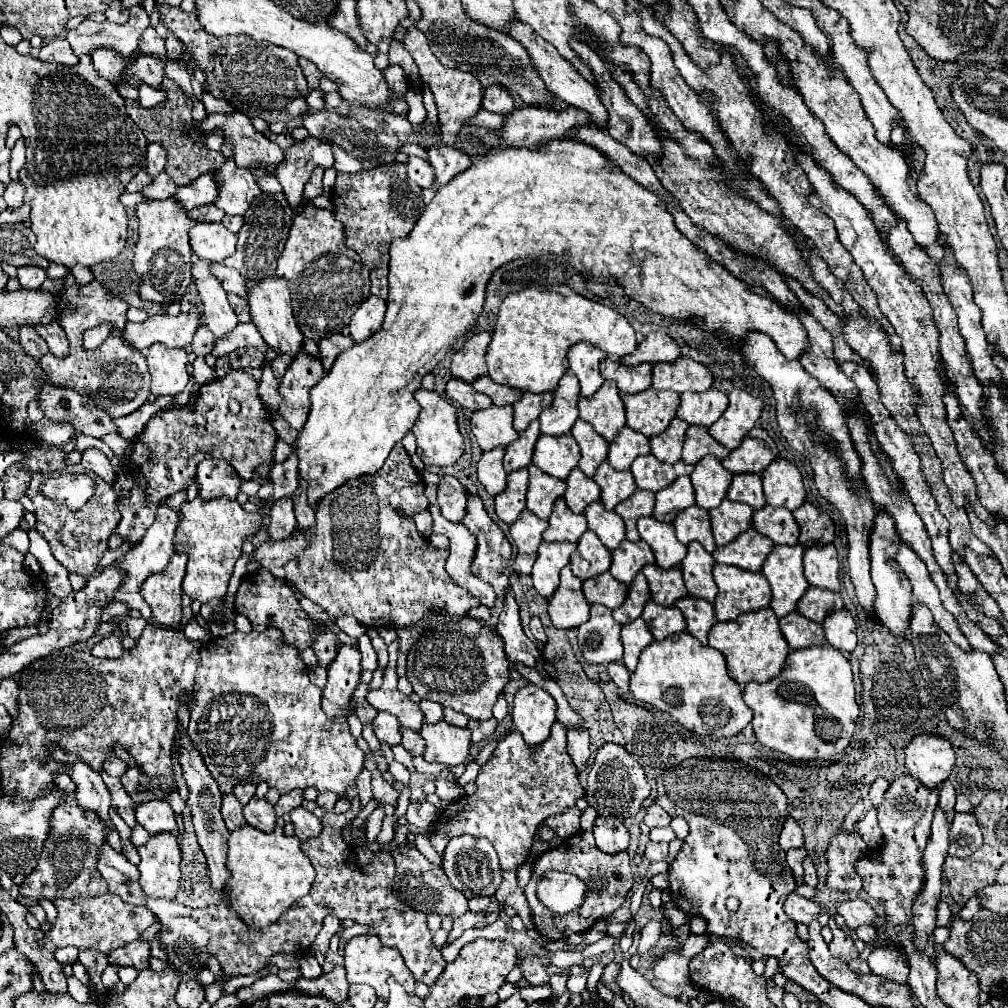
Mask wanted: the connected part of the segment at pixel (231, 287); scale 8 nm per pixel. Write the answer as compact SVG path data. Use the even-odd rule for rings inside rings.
M212 264L210 272L214 272L214 276L222 282L222 288L226 292L234 292L242 298L248 296L248 282L240 276L240 272L234 272L234 268L228 268L224 264Z

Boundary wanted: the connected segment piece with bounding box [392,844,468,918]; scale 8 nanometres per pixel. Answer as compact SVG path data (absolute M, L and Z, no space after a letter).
M408 844L394 850L392 856L394 856L394 862L396 862L394 894L398 896L398 900L402 900L404 904L408 904L410 908L414 908L414 910L418 910L422 914L436 912L440 916L458 918L468 910L466 896L462 892L458 892L456 888L452 888L452 884L450 884L448 876L444 874L442 866L430 864L416 848L410 848Z

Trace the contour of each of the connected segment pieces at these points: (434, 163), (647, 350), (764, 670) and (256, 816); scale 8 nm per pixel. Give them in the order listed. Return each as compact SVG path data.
M444 144L430 146L426 148L426 152L428 152L428 162L434 168L434 176L438 184L448 184L454 176L458 176L472 164L472 160L464 152L452 146L444 146Z
M650 332L640 344L638 348L620 358L620 362L624 366L638 366L642 362L648 364L656 364L656 362L674 362L680 356L680 348L678 344L664 332Z
M762 608L756 612L740 614L736 620L730 622L716 622L708 636L708 646L720 650L728 664L728 676L738 684L748 682L766 682L778 676L790 648L780 632L778 618L774 616L772 608Z
M252 798L244 806L244 818L250 826L254 826L262 832L272 832L276 828L276 820L278 820L274 806L270 802L266 802L264 798L260 798L260 800Z

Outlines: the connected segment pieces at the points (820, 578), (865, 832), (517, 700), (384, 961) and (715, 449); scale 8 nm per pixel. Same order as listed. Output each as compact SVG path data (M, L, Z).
M816 544L804 552L804 576L816 588L838 592L838 558L834 544Z
M870 810L864 820L858 824L858 832L862 836L862 840L867 844L870 850L878 850L882 844L883 834L878 826L878 818L876 818L876 810Z
M528 684L516 692L512 706L512 724L524 736L526 744L542 744L548 738L554 720L556 702L546 690Z
M364 934L364 936L356 936L352 938L346 948L344 948L344 962L346 962L346 978L350 984L368 984L376 990L376 996L380 1000L388 1000L388 978L396 978L404 990L408 994L414 994L414 988L416 988L416 980L412 976L412 972L406 968L400 952L396 948L390 948L390 946L384 946L378 936L374 934Z
M690 426L686 432L686 440L684 440L684 450L682 450L682 460L686 464L696 464L698 460L702 460L704 456L716 456L718 460L726 458L730 454L730 450L722 444L718 444L710 434L706 426Z

